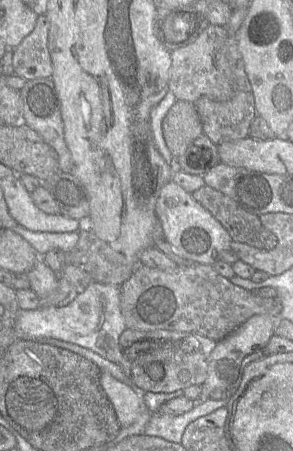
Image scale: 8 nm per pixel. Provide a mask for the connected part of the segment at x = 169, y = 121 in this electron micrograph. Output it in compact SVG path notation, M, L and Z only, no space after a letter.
M185 100L174 102L164 116L161 128L166 146L175 159L202 134L202 125L195 105Z

